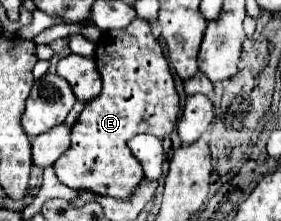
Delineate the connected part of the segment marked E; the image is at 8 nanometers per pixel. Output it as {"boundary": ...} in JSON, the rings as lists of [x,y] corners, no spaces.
{"boundary":[[[140,17],[126,29],[102,33],[94,61],[104,81],[102,93],[84,105],[84,111],[72,127],[72,145],[54,163],[54,171],[68,187],[84,187],[96,195],[128,201],[136,185],[144,179],[142,165],[128,147],[130,137],[138,133],[168,137],[178,120],[180,100],[162,47],[154,39],[150,23]]]}

